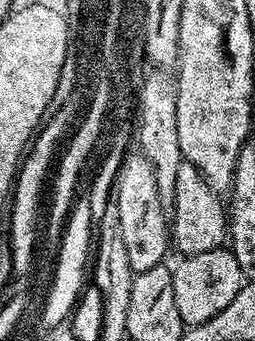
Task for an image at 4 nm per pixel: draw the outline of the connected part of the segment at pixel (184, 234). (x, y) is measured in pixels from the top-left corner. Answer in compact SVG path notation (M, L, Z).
M181 160L174 182L174 203L170 206L170 241L175 252L177 249L177 254L186 257L202 255L202 251L214 251L228 240L228 215L221 194L212 190L212 184L194 163Z

